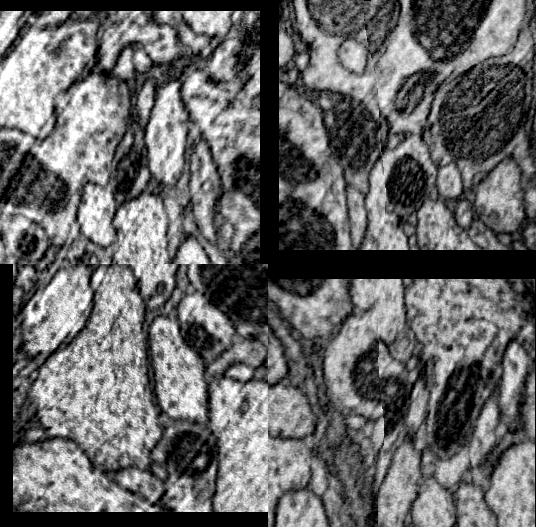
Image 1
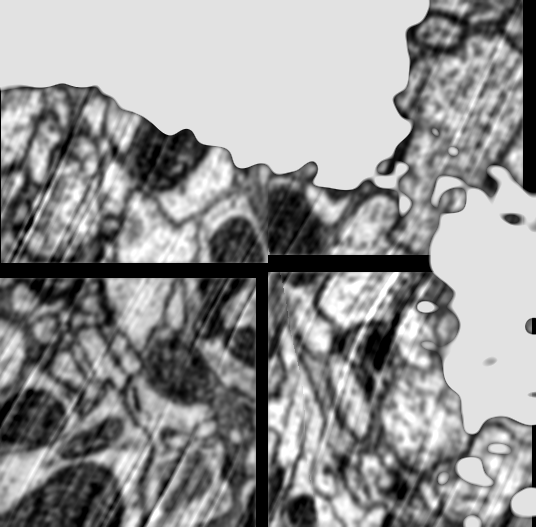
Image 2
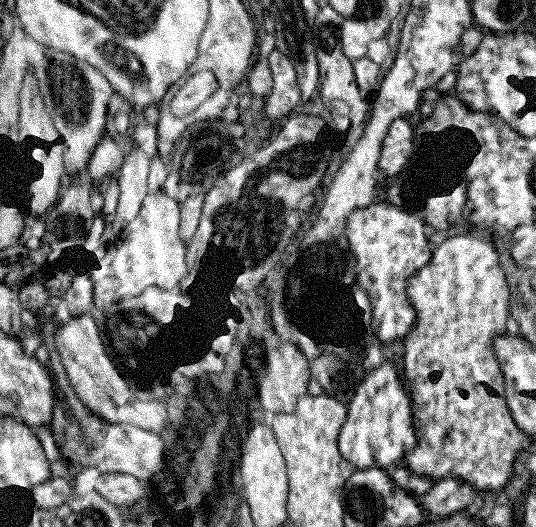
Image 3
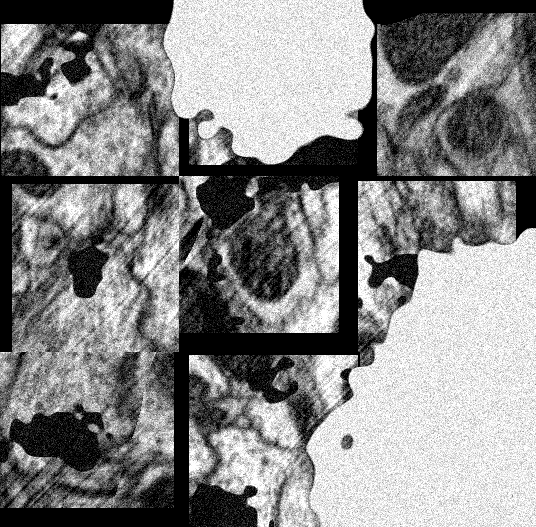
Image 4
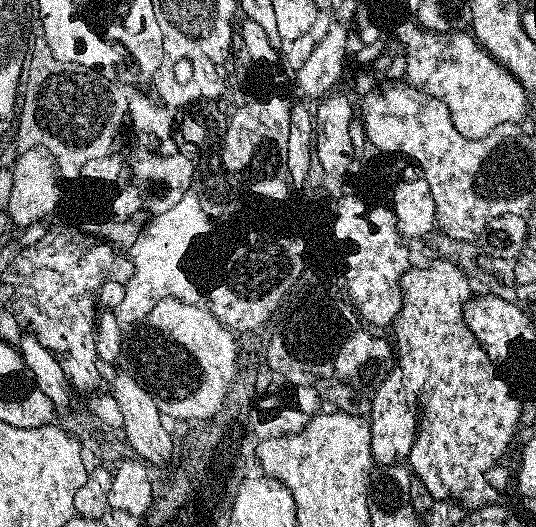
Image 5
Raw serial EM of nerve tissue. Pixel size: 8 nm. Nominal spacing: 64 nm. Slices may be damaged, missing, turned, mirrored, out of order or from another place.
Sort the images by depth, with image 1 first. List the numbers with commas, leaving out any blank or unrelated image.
1, 5, 2, 4, 3

